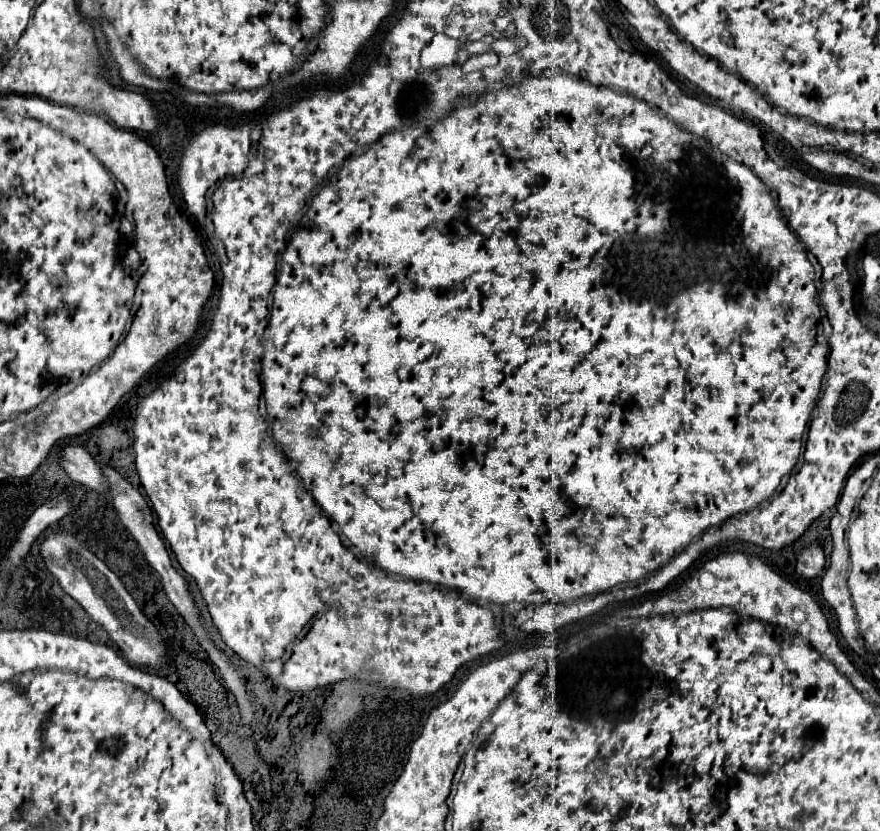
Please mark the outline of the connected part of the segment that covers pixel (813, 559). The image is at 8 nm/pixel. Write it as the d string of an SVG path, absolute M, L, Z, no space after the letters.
M810 545L810 547L804 547L800 551L800 555L796 559L796 571L798 571L798 575L802 575L806 579L812 579L822 571L824 563L826 563L826 559L824 559L822 547Z

